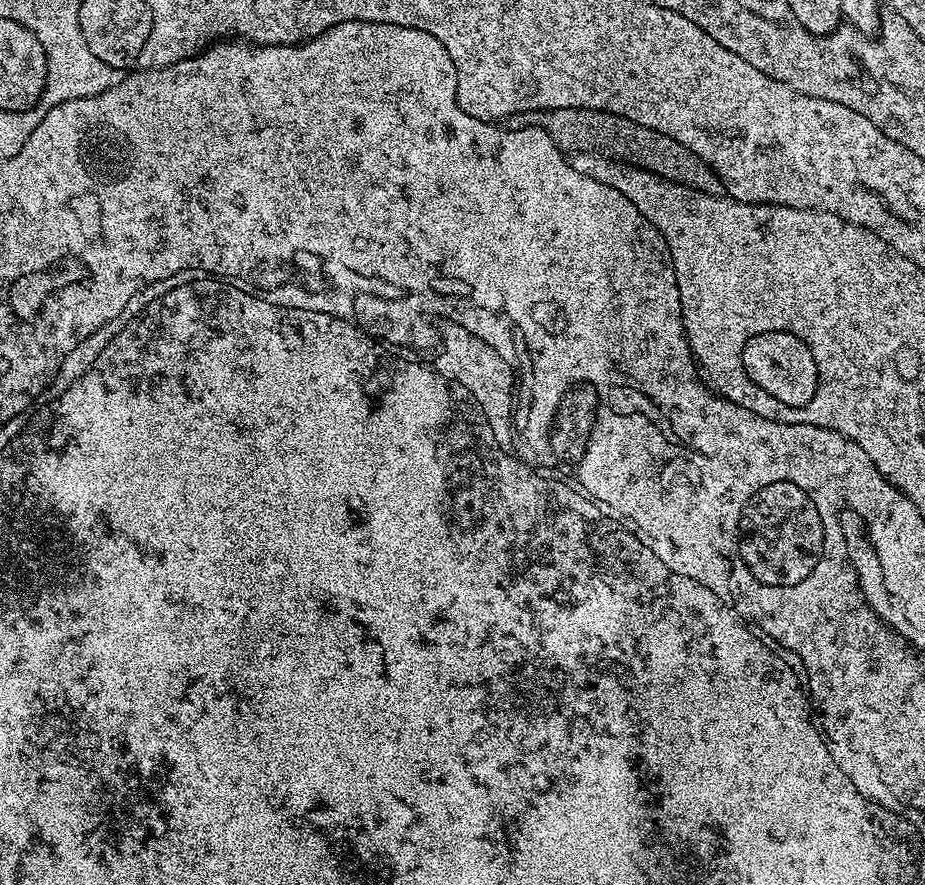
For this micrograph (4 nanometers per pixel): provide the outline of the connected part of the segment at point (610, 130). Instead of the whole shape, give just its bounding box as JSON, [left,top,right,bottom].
[511,108,726,196]

